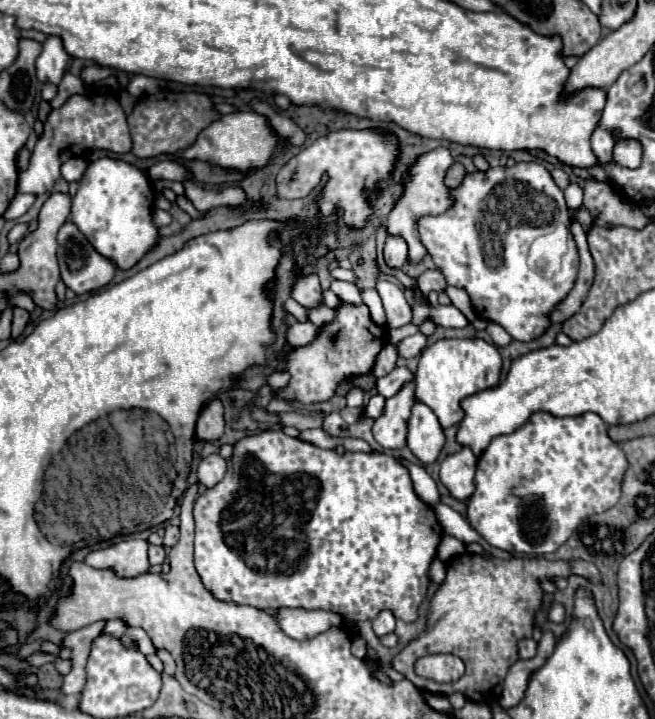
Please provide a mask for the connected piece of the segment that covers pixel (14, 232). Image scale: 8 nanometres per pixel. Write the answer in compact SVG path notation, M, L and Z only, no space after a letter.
M28 223L16 224L8 233L8 241L10 244L14 244L23 239L28 231Z

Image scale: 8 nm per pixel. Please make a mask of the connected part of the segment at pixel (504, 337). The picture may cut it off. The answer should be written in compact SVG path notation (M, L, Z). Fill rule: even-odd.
M489 323L486 330L496 346L503 347L508 345L508 336L510 337L510 335L508 335L503 327L498 327L497 323Z

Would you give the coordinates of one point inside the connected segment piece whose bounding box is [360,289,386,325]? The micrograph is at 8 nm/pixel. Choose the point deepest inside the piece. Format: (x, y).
(369, 296)

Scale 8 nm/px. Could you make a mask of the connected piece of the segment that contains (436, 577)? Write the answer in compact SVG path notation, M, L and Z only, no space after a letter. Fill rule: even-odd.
M438 557L432 561L430 571L428 571L428 577L430 577L430 581L434 581L434 583L442 583L442 581L444 581L444 577L446 577L446 567L444 567L444 563L442 563Z

